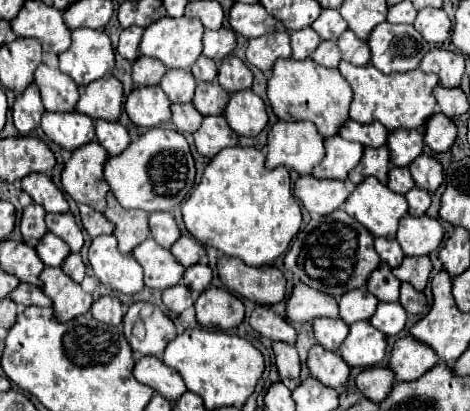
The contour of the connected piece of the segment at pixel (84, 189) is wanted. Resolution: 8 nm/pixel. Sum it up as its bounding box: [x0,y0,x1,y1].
[61,141,109,211]

